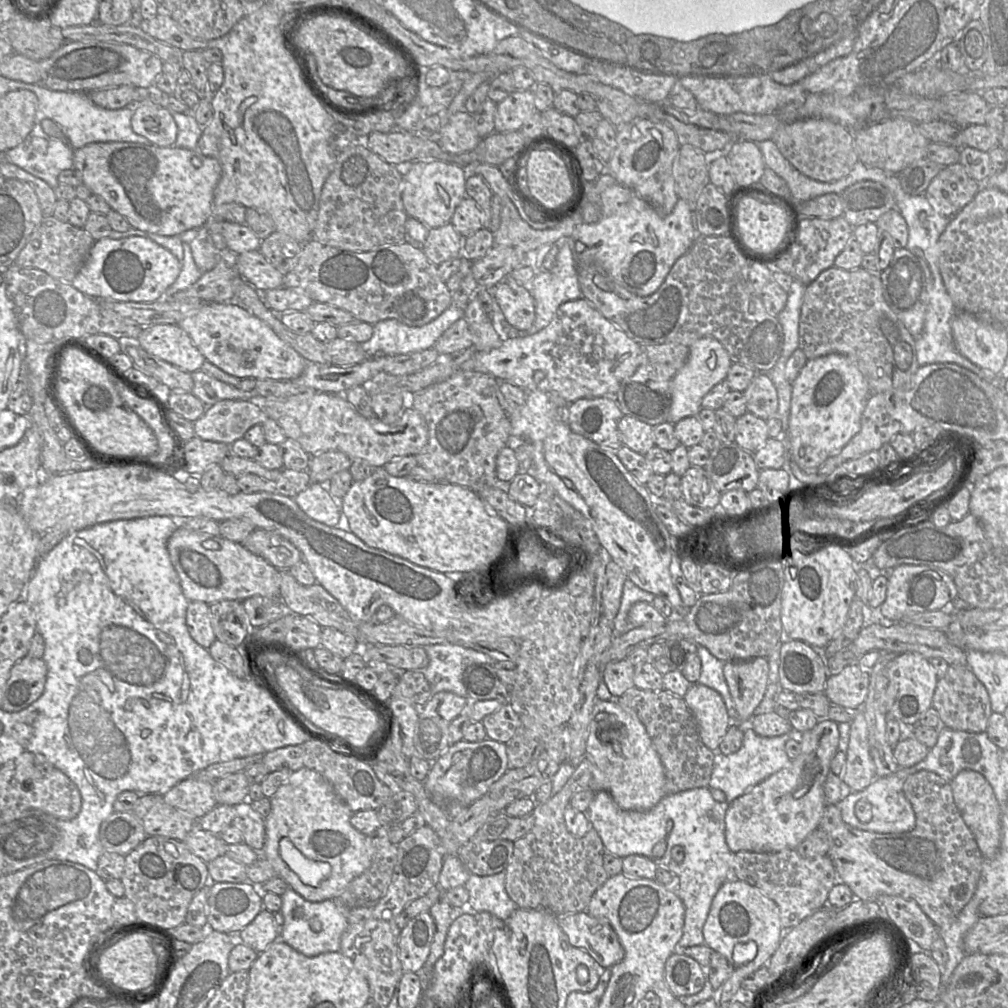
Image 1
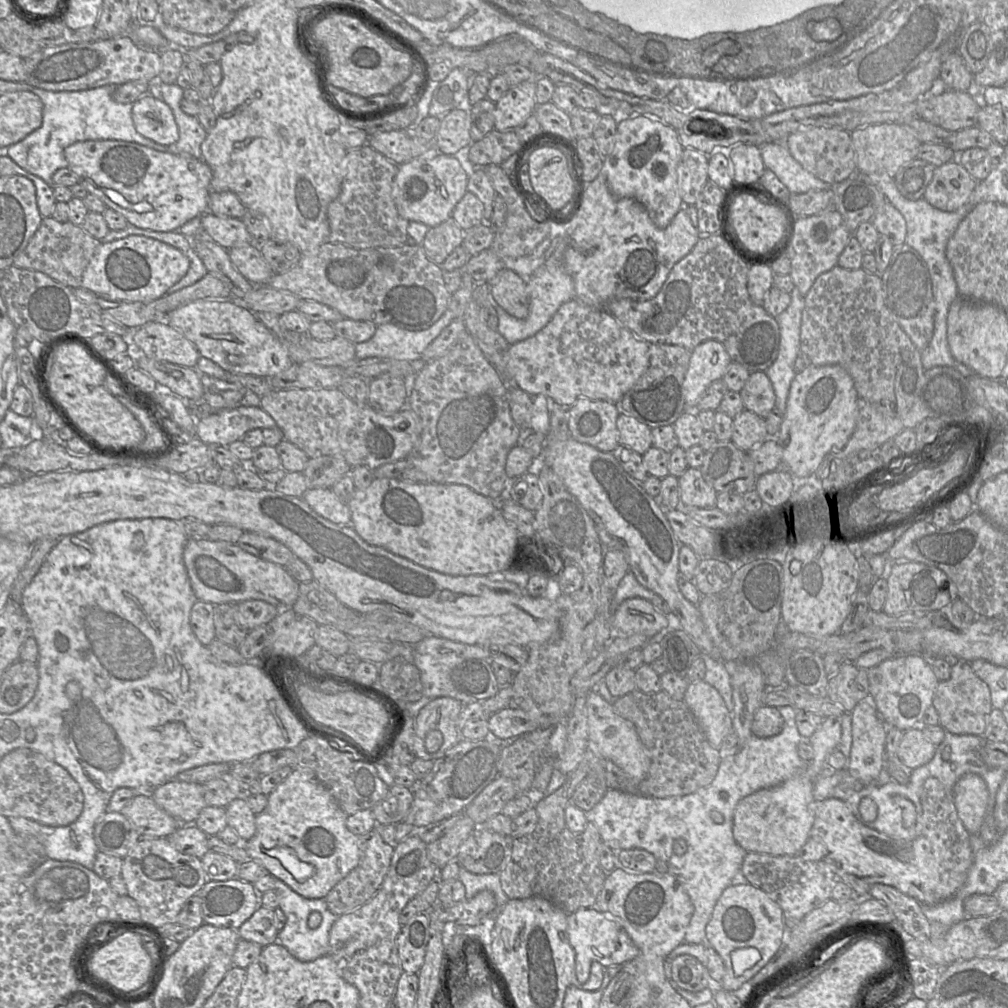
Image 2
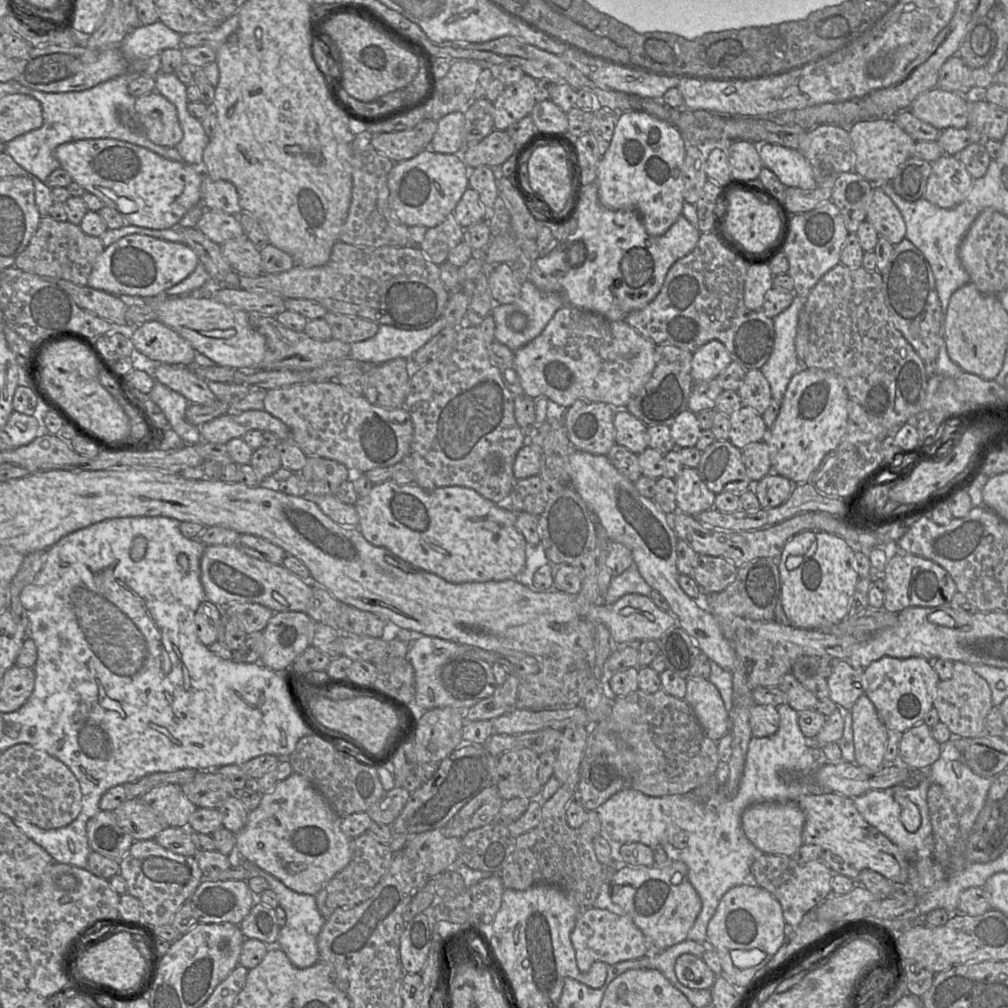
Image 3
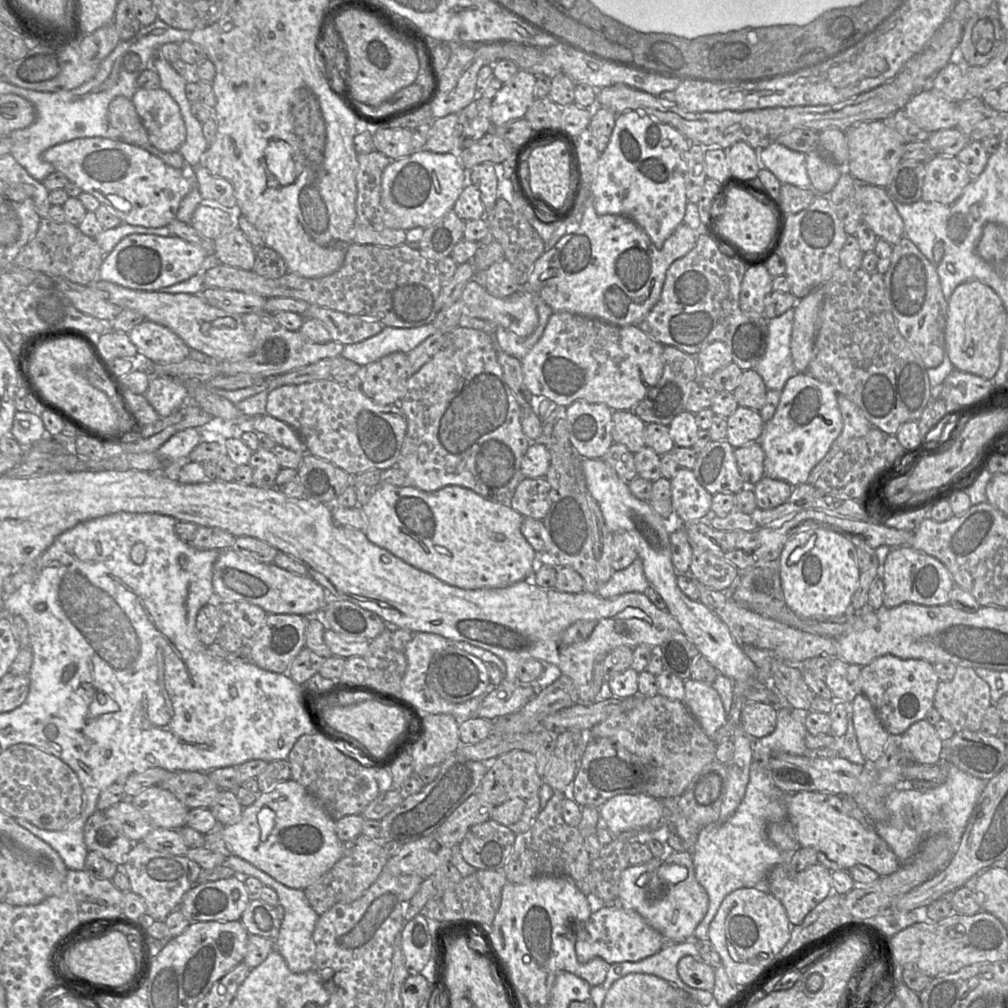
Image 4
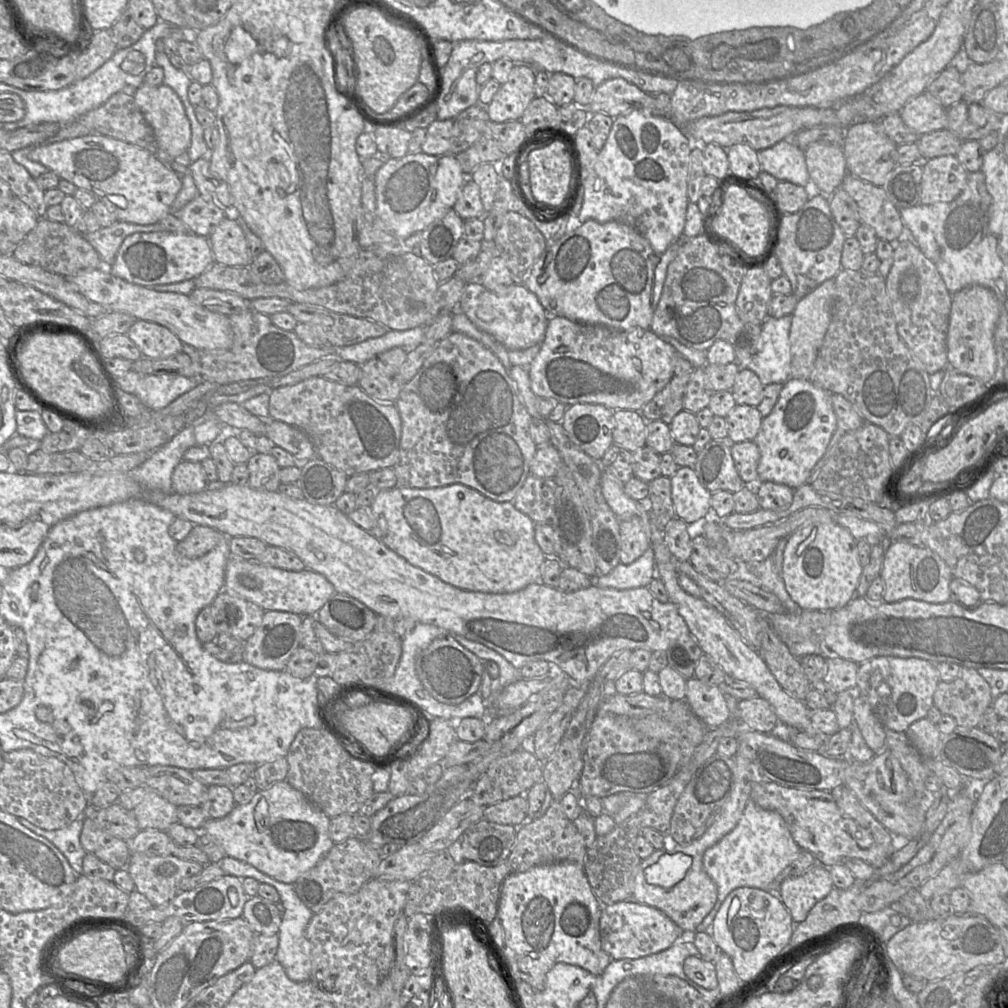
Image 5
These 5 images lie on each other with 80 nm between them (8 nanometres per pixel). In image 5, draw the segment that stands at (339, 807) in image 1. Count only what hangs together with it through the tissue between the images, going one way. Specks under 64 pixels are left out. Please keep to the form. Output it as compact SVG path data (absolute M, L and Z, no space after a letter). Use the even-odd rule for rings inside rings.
M286 780L258 790L247 804L236 804L224 818L208 819L200 832L215 838L226 855L244 861L273 879L294 884L335 844L329 836L330 819Z

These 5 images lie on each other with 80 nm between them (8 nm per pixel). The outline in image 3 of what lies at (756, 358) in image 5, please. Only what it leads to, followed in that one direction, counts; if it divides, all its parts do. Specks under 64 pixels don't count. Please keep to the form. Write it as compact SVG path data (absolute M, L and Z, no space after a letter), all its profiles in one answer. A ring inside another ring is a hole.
M795 295L792 304L773 318L775 330L773 350L767 362L760 368L769 382L773 400L780 404L791 378L802 365L796 354L795 338L804 300Z

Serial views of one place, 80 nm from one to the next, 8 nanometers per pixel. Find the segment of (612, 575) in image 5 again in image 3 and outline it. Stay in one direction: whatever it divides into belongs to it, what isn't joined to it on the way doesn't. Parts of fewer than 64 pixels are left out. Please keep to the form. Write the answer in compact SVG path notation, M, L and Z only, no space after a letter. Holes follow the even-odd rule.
M633 563L622 574L613 577L604 597L605 604L614 604L627 594L640 594L650 597L652 588L641 576L638 567Z

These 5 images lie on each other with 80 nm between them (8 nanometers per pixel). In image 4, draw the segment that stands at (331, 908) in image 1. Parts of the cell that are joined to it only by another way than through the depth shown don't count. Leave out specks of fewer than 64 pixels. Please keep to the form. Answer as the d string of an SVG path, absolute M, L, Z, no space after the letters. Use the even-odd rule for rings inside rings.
M231 854L226 857L223 865L232 868L240 877L256 877L263 885L269 886L276 891L279 904L284 908L284 919L282 920L278 936L274 940L275 950L285 959L292 973L300 974L312 970L316 952L313 932L319 915L310 906L304 891L283 885L267 873L236 855Z

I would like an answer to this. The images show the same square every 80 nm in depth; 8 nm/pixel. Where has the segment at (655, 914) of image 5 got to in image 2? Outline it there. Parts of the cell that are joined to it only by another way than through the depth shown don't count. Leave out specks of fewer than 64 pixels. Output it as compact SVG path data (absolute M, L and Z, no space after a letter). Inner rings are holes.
M592 907L581 908L567 914L567 938L576 955L575 973L580 983L585 983L589 979L593 961L597 961L607 968L623 965L639 954L638 947L633 943L620 922Z

